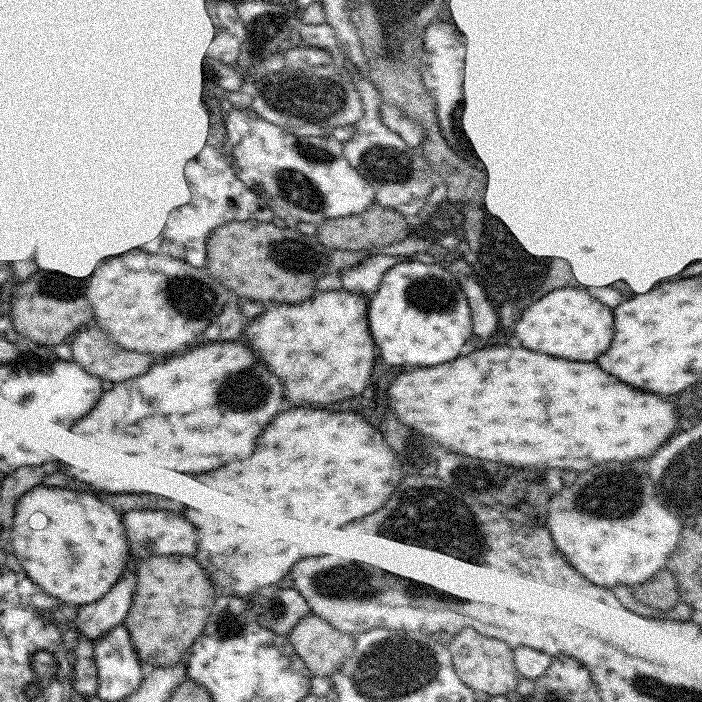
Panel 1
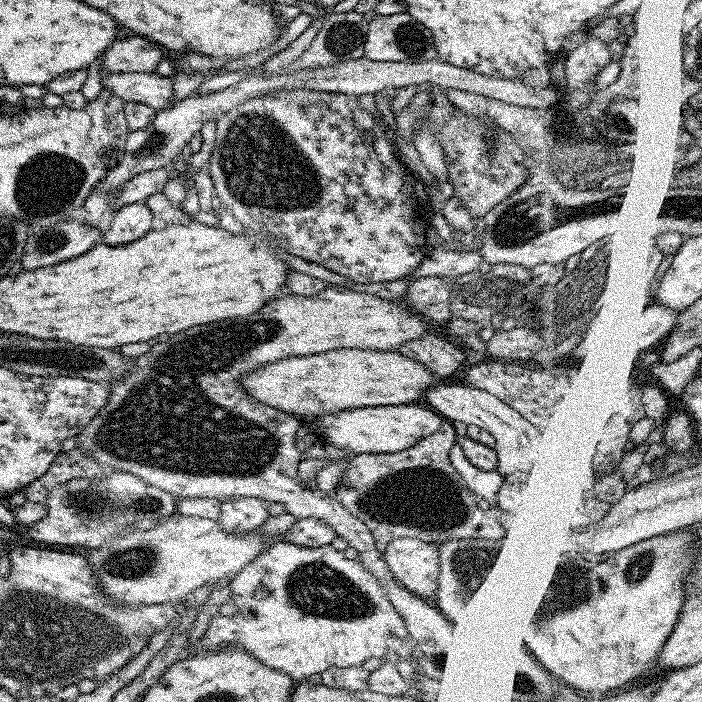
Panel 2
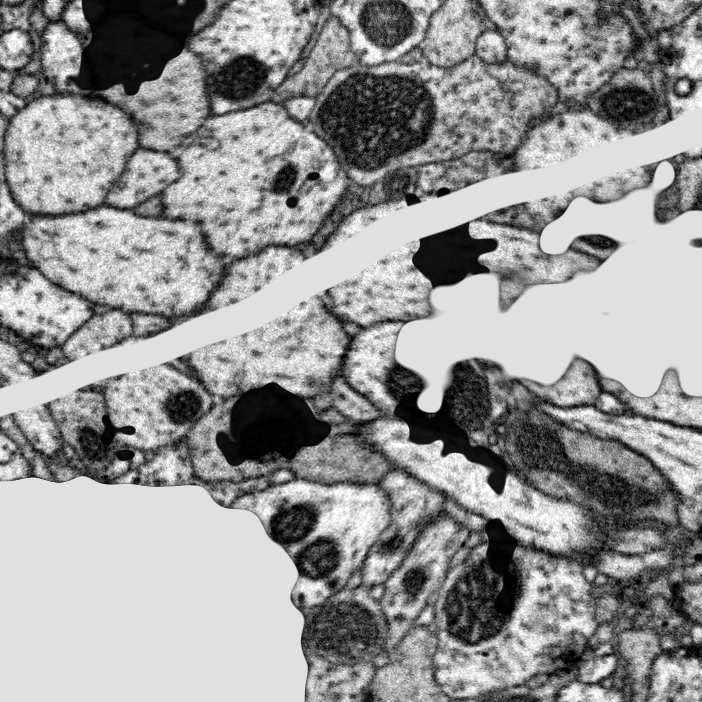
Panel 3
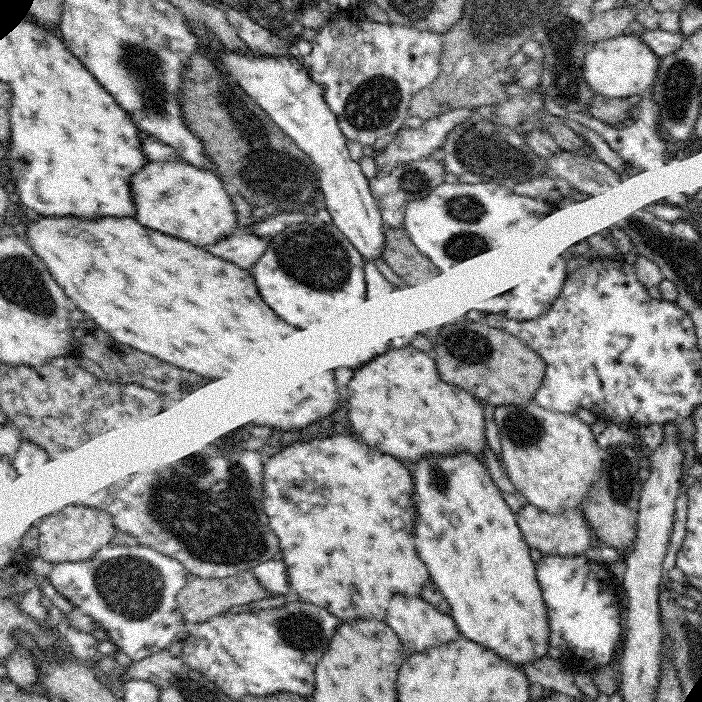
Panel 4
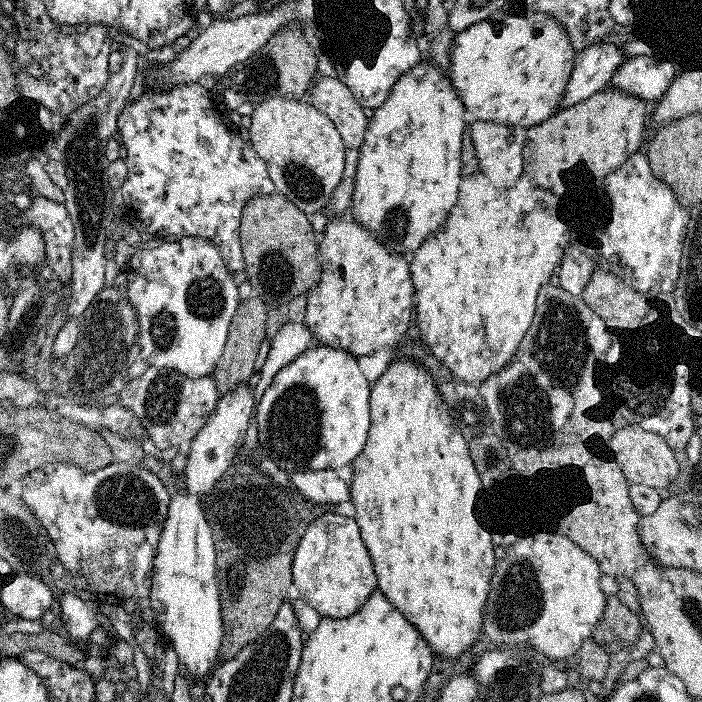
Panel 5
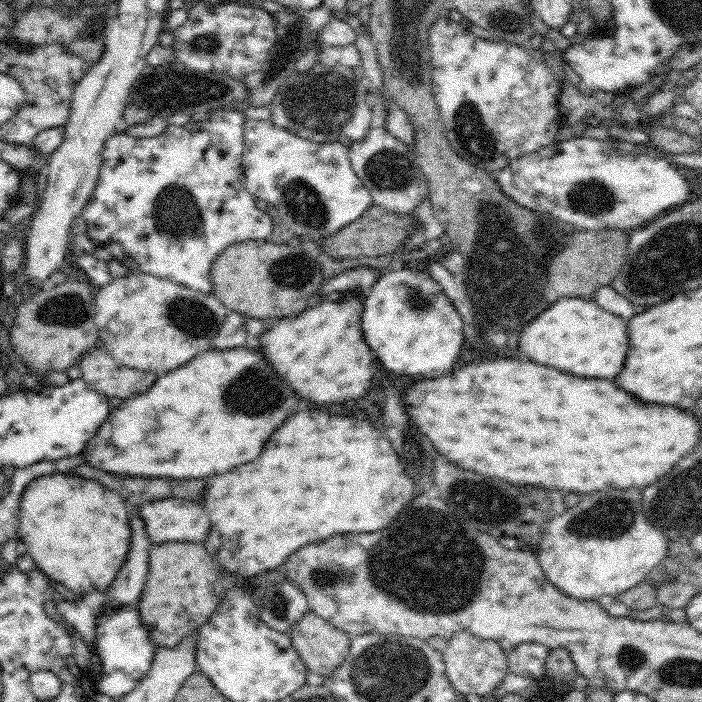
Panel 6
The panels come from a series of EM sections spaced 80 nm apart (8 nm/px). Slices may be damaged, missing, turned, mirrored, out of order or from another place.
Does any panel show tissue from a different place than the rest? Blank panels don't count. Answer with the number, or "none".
2

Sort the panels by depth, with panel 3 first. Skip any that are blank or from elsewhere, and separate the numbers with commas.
3, 4, 5, 1, 6

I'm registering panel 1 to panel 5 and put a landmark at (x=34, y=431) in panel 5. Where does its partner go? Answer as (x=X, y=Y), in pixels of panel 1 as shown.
(x=381, y=42)

